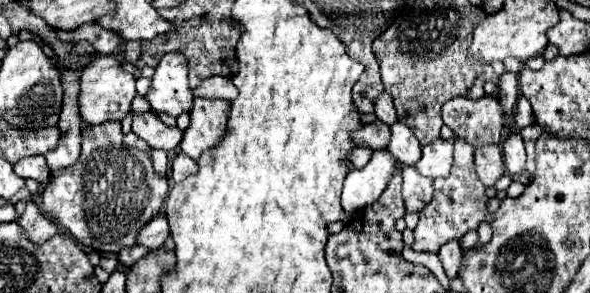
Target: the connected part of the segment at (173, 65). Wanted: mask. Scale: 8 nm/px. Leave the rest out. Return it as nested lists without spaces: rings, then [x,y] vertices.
[[[167,53],[155,69],[151,89],[145,99],[153,113],[167,113],[179,117],[193,107],[193,91],[189,87],[189,67],[181,53]]]

